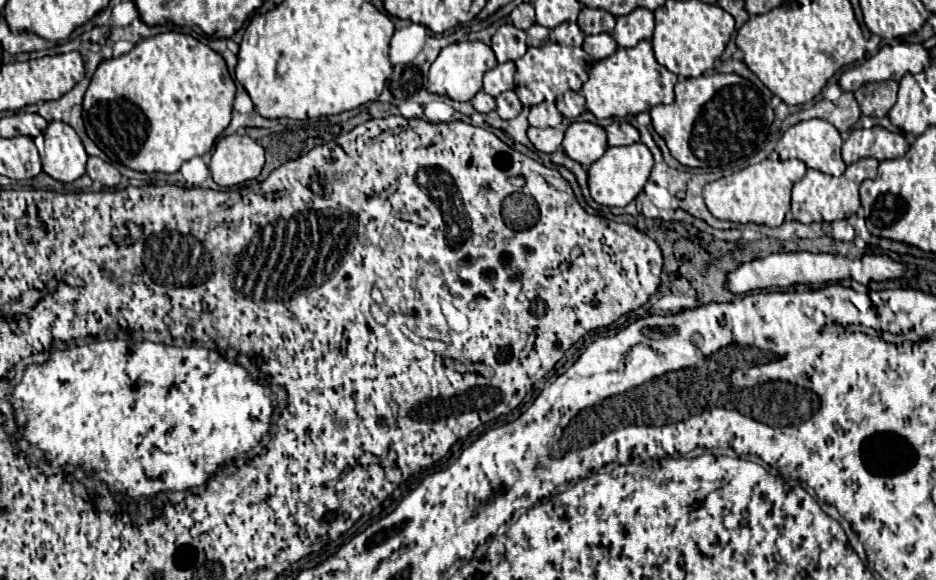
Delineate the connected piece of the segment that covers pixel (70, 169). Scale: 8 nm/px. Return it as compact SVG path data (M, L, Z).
M50 122L42 132L42 170L60 182L74 182L86 174L88 154L78 134L62 122Z

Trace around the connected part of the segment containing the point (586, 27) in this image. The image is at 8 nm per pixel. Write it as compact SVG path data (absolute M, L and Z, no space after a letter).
M582 8L578 16L578 26L584 34L610 34L614 30L614 16L602 8Z

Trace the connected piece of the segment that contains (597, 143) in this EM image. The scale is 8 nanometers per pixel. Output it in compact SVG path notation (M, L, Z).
M572 122L564 136L564 152L588 168L596 162L608 148L608 138L602 126L590 122Z

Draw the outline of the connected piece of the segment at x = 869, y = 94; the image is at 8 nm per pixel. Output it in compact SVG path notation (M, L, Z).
M894 80L864 84L854 92L862 114L876 118L882 118L890 112L890 108L896 102L896 94L898 94L898 82Z

